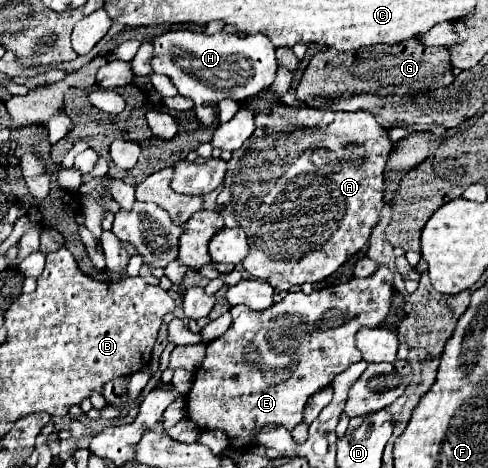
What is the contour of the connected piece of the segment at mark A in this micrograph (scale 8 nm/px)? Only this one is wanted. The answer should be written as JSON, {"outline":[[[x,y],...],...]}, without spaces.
{"outline":[[[263,102],[257,108],[259,108],[259,112],[255,116],[257,128],[255,128],[253,136],[237,152],[233,152],[231,160],[227,162],[223,190],[217,196],[217,212],[221,212],[223,220],[239,220],[237,226],[243,226],[249,236],[249,252],[247,252],[245,260],[241,262],[243,268],[253,278],[263,278],[279,292],[287,292],[291,286],[297,286],[297,284],[301,286],[305,282],[313,284],[313,282],[319,282],[319,280],[331,276],[351,254],[359,252],[365,246],[365,242],[371,234],[371,228],[377,224],[379,212],[383,208],[383,170],[385,170],[385,158],[391,152],[393,144],[385,136],[383,126],[379,126],[369,112],[329,112],[329,110],[309,108],[309,106],[293,108],[293,106],[285,106],[281,102]]]}

